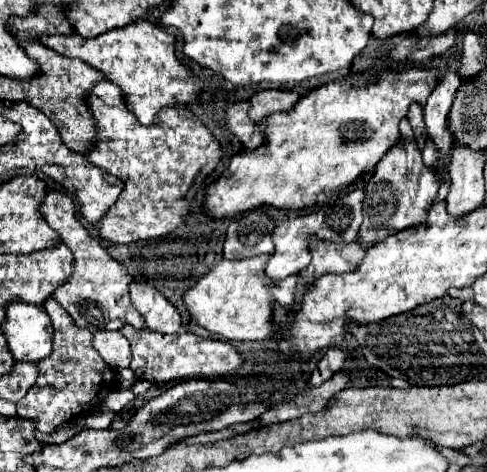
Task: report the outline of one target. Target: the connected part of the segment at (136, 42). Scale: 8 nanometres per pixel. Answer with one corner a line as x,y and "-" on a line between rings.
139,18
123,28
99,34
97,38
81,38
79,34
41,36
41,44
67,58
79,58
85,64
103,72
109,82
117,84
123,90
123,102
127,110
131,110
135,118
139,118
139,122
145,126
153,122
155,114
161,108
173,104
189,104
203,88
203,84
193,80
189,70
177,60
173,48
175,38
167,34
161,26
145,18

